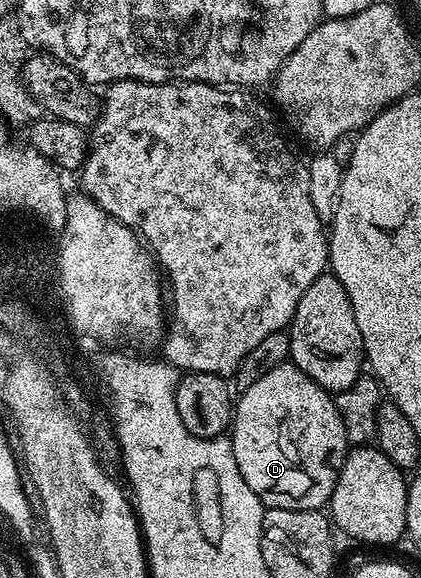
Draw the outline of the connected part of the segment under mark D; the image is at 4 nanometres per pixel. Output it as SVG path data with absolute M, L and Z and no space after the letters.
M286 363L259 375L251 387L240 390L232 410L231 440L239 475L270 509L316 509L328 506L350 444L334 394L315 383L297 365Z

